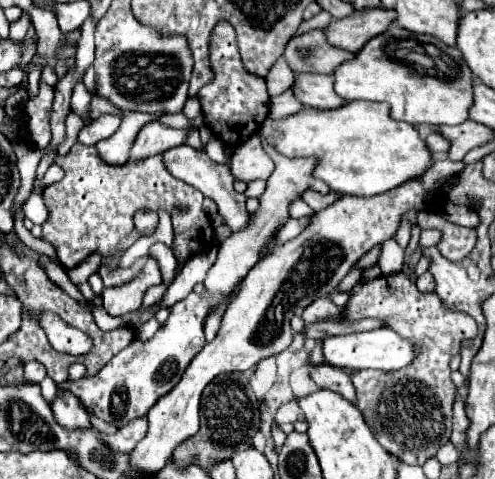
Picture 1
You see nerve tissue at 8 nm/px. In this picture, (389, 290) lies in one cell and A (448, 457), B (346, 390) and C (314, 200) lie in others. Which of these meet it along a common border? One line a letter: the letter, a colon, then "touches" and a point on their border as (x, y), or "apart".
A: touches (440, 448)
B: touches (354, 389)
C: apart

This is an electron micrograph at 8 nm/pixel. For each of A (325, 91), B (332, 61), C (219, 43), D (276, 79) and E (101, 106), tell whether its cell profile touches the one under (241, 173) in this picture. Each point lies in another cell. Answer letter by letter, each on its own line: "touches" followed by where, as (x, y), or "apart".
A: apart
B: apart
C: touches (246, 138)
D: apart
E: apart

